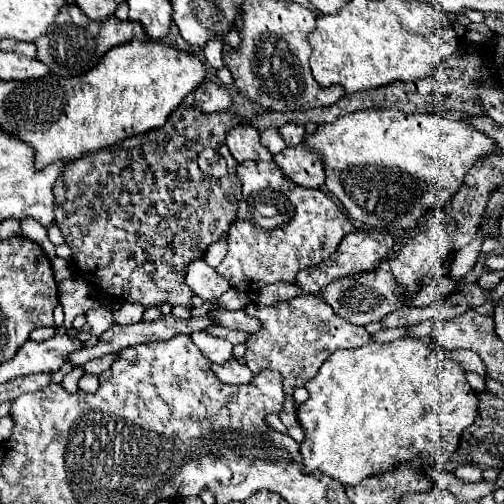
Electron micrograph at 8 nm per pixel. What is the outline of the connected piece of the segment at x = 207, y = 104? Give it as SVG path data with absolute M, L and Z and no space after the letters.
M202 83L196 89L196 107L202 109L204 113L226 111L230 109L230 105L232 105L232 97L218 83Z

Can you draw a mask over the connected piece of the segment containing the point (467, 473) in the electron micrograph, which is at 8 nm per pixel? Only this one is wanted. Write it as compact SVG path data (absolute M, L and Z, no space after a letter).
M462 465L462 467L454 469L454 475L466 483L478 483L482 479L482 469L476 465Z

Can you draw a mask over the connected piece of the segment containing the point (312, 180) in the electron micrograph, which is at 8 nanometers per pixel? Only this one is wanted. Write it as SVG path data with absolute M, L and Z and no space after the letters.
M296 145L274 155L274 163L282 169L282 175L300 187L320 187L324 183L324 165L316 153L308 147Z

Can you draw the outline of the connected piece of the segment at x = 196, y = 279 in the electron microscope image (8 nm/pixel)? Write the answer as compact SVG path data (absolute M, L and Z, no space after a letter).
M200 259L200 261L194 261L194 263L188 267L186 283L188 283L188 287L190 287L198 297L202 297L204 301L218 299L222 293L226 293L226 291L230 289L228 281L226 281L222 275L218 275L212 267L208 267L202 259Z

